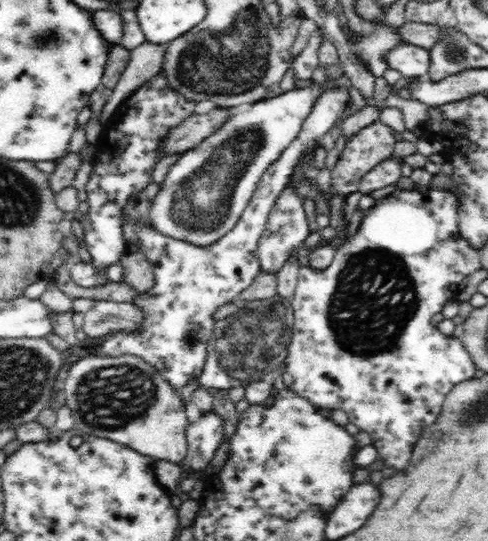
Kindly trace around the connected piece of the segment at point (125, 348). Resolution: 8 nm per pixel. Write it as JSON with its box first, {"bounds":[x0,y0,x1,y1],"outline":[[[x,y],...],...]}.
{"bounds":[101,89,351,391],"outline":[[[329,89],[329,91],[324,91],[318,97],[310,115],[304,120],[297,137],[281,153],[281,157],[271,164],[265,170],[265,173],[262,173],[247,207],[245,207],[243,213],[241,213],[241,218],[237,221],[237,225],[229,233],[223,234],[217,241],[211,242],[209,245],[198,246],[193,242],[158,233],[155,229],[133,222],[133,218],[122,216],[125,243],[127,246],[135,244],[135,246],[139,246],[139,250],[145,252],[145,256],[153,264],[154,284],[148,290],[141,291],[141,295],[133,301],[133,305],[136,305],[141,311],[142,316],[138,329],[133,329],[133,332],[121,330],[115,332],[115,335],[111,335],[111,337],[105,337],[103,343],[101,343],[101,353],[103,355],[107,355],[107,358],[115,358],[121,355],[133,355],[141,358],[143,362],[153,365],[153,369],[157,369],[158,375],[174,391],[181,391],[191,379],[197,379],[203,373],[208,359],[208,344],[213,337],[213,329],[215,329],[215,317],[213,317],[215,311],[219,307],[223,307],[225,303],[240,298],[242,291],[247,289],[253,283],[253,279],[259,275],[260,263],[256,251],[272,207],[276,204],[281,192],[291,182],[297,164],[319,144],[327,131],[331,131],[331,128],[339,123],[345,107],[349,105],[349,101],[351,101],[351,97],[349,97],[347,89]]]}

